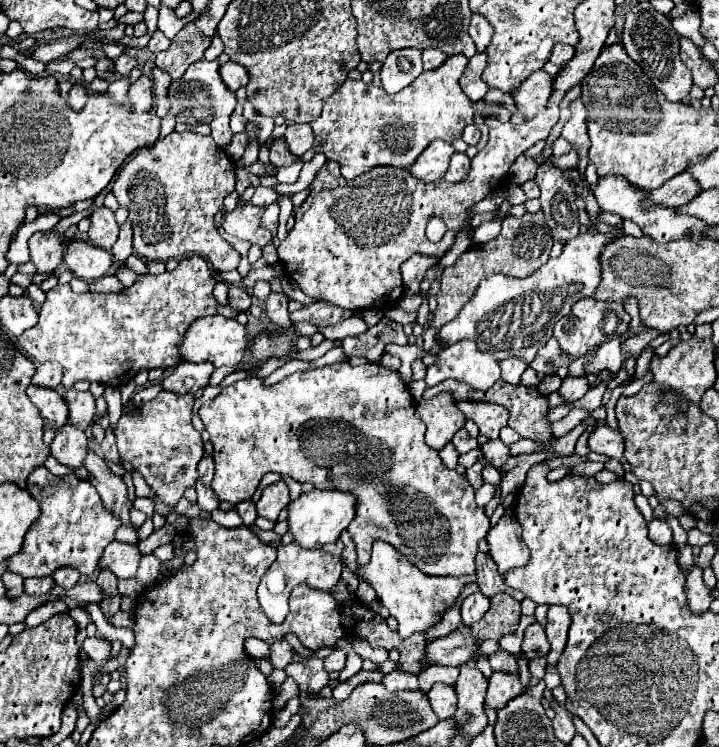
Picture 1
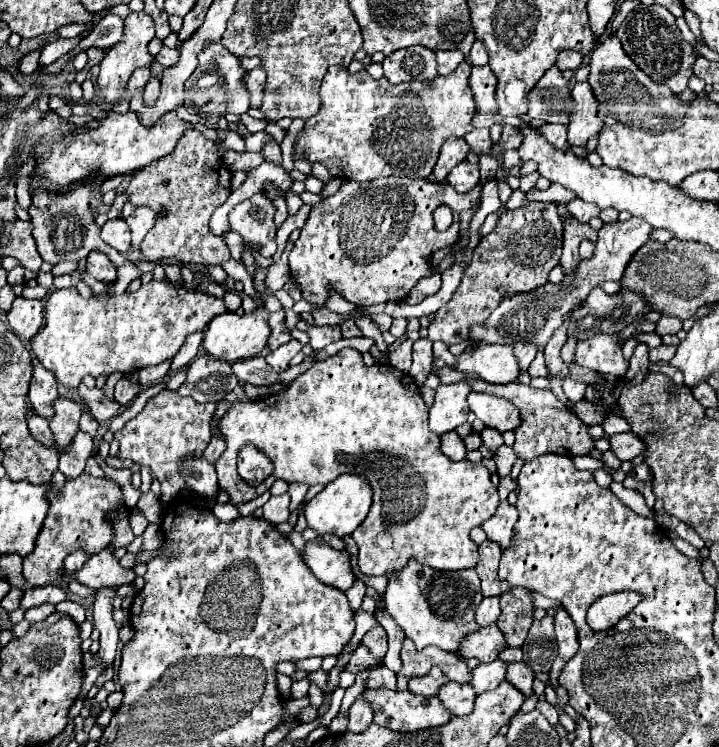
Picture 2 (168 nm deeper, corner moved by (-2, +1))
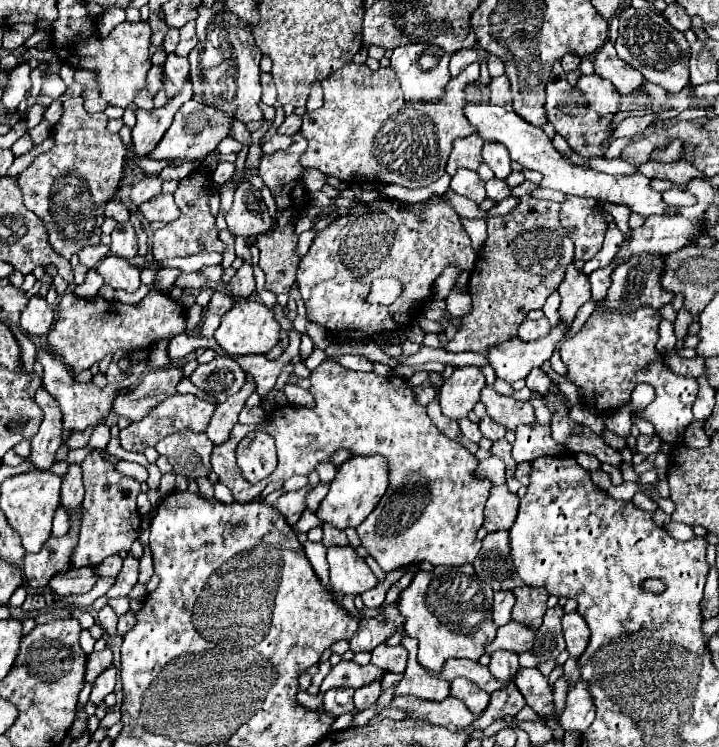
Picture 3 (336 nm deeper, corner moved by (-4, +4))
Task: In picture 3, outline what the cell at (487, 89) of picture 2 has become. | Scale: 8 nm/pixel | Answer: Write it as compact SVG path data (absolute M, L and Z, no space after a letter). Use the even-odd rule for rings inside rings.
M506 75L494 77L494 79L490 79L488 89L490 89L490 103L502 105L504 109L510 109L512 107L512 95L506 93L506 81L508 81Z

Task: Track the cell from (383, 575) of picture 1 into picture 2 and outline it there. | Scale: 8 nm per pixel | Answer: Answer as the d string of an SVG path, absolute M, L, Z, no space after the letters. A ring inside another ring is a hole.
M410 560L408 566L398 572L396 580L388 582L384 604L386 612L396 620L406 638L410 638L418 650L434 644L446 652L458 652L462 640L480 628L474 614L482 598L476 570L442 572Z

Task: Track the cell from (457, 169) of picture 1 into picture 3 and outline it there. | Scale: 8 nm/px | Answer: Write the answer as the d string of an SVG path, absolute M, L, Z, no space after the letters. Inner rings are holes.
M458 169L456 175L450 181L450 189L458 195L464 195L476 203L482 203L482 199L486 197L484 191L484 181L478 177L476 171L468 171L468 169Z

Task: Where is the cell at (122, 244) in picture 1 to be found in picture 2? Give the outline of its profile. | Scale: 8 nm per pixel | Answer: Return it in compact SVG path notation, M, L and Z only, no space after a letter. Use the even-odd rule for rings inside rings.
M138 206L128 218L126 218L126 224L130 226L132 230L132 246L138 248L142 238L148 234L148 230L154 226L154 222L160 218L160 216L166 216L166 210L152 210L152 208L146 208L146 206Z

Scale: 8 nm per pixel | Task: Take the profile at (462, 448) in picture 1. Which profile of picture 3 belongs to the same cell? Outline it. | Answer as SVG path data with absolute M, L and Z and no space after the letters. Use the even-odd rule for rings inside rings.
M460 419L460 421L458 421L458 425L460 425L462 435L464 435L466 439L470 439L470 441L474 441L474 443L478 443L478 441L482 439L482 433L480 433L478 425L476 425L476 423L472 423L470 419Z

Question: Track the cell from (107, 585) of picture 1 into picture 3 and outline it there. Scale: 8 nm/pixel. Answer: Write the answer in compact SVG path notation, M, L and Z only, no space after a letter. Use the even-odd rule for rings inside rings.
M110 665L110 667L106 667L106 671L102 671L102 673L98 675L98 679L94 681L90 701L92 701L94 705L102 703L104 697L114 691L114 683L116 683L116 669L114 669L114 665Z

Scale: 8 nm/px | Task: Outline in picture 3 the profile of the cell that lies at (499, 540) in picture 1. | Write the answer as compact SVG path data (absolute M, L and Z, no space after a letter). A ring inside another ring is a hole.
M506 485L494 487L490 491L490 499L486 501L484 523L482 525L488 531L508 531L516 521L518 503L520 503L518 495L510 493L506 489Z

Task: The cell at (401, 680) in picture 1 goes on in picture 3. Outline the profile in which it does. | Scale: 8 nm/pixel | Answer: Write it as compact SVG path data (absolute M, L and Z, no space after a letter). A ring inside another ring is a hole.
M340 661L336 667L332 667L332 671L322 681L320 693L326 693L328 689L342 687L342 685L358 689L358 687L370 685L370 681L376 681L382 677L384 677L382 669L376 669L376 665L372 665L372 663L366 667L360 667L354 661Z

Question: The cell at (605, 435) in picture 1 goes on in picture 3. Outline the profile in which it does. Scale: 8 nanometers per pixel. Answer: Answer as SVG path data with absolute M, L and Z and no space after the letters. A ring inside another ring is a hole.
M640 435L638 441L636 441L636 453L642 453L642 455L650 455L650 453L658 453L660 451L660 437L658 435L652 435L652 437L646 437L646 435Z

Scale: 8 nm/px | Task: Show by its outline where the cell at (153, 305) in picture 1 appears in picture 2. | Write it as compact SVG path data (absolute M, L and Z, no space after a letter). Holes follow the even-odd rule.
M168 278L152 280L142 284L140 290L122 296L98 294L82 298L72 286L54 290L48 296L46 326L32 338L32 350L40 364L54 372L58 382L78 388L86 374L130 374L172 358L188 334L204 330L214 316L224 312L222 300L202 294L198 288L186 290Z

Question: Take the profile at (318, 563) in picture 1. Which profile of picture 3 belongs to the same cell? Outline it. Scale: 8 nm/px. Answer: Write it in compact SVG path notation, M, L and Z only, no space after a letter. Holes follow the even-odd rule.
M328 547L326 559L330 565L330 587L338 595L364 593L378 585L376 575L366 561L354 551L354 547Z

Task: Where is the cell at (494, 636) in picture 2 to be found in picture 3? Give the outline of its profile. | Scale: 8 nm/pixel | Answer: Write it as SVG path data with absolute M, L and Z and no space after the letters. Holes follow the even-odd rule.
M510 621L502 627L498 627L494 641L486 643L486 653L492 655L498 649L506 649L512 653L522 653L522 651L530 651L532 649L532 639L534 639L534 629Z

